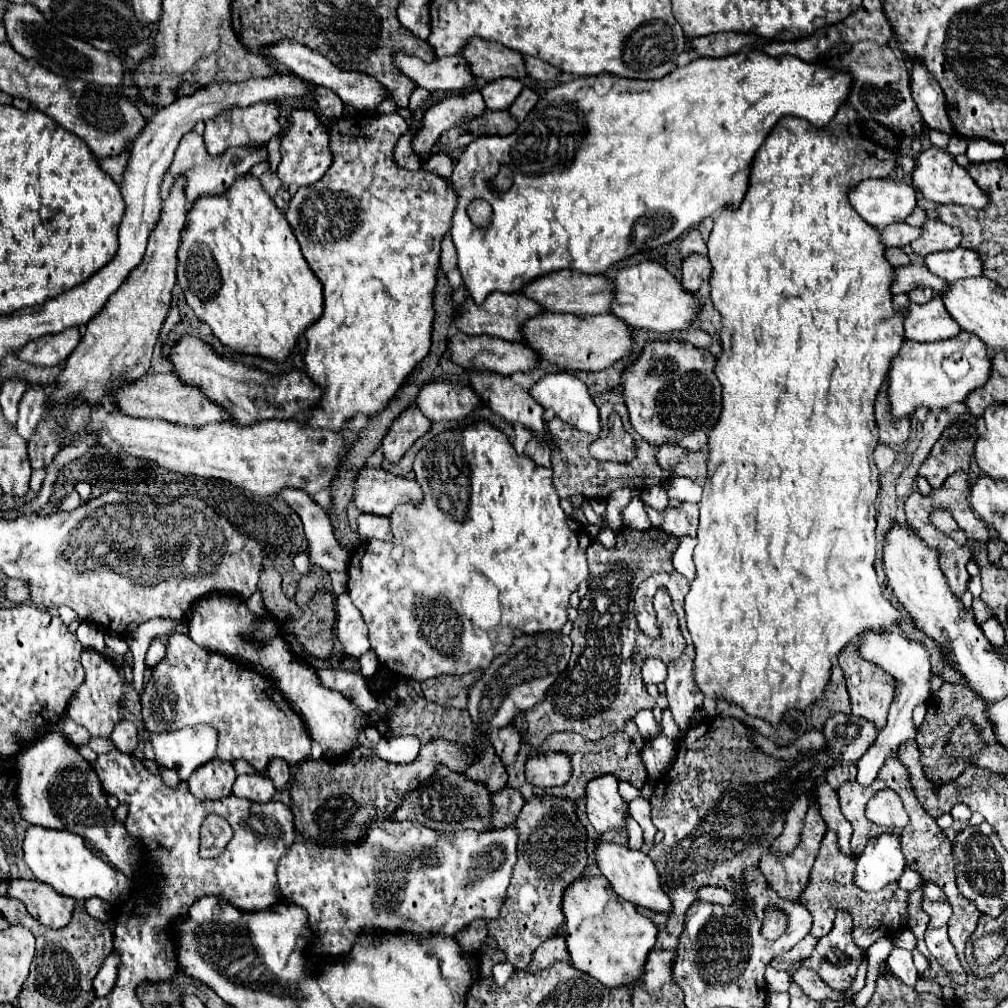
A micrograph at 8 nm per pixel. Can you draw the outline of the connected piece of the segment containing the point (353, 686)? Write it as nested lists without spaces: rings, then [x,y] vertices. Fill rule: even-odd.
[[[317,670],[321,682],[333,690],[339,690],[343,694],[349,694],[353,702],[363,712],[373,712],[377,708],[377,700],[371,694],[367,680],[359,672],[347,672],[347,670]]]

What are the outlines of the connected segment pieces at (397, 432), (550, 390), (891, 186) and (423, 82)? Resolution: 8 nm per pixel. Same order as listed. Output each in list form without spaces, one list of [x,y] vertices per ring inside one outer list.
[[[409,406],[391,424],[389,434],[379,444],[379,450],[383,452],[387,462],[399,462],[399,458],[409,450],[409,446],[419,436],[423,436],[429,428],[431,428],[431,422],[423,416],[423,412],[417,406]]]
[[[569,372],[547,374],[531,388],[531,396],[543,406],[551,408],[557,418],[575,426],[577,430],[599,434],[599,410],[593,404],[587,386]]]
[[[861,180],[847,194],[853,210],[873,228],[903,222],[917,204],[917,192],[901,180]]]
[[[395,52],[393,62],[401,74],[411,78],[417,86],[425,90],[463,90],[469,88],[475,80],[469,66],[463,62],[463,58],[457,56],[445,56],[433,62],[423,62],[417,56]]]

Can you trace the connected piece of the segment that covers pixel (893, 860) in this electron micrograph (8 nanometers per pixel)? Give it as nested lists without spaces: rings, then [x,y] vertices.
[[[881,834],[855,858],[853,882],[859,890],[875,892],[897,882],[903,870],[905,862],[903,852],[899,850],[899,838],[893,834]]]

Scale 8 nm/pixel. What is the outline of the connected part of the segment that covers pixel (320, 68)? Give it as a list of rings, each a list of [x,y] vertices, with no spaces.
[[[281,40],[273,46],[267,46],[263,50],[263,54],[271,60],[277,60],[279,64],[285,64],[295,76],[307,80],[307,82],[315,82],[319,86],[325,86],[329,90],[333,90],[345,104],[357,108],[357,110],[375,110],[387,96],[387,90],[383,90],[383,86],[379,86],[377,82],[373,82],[373,78],[367,78],[365,74],[355,74],[355,72],[347,72],[341,70],[337,66],[333,66],[333,62],[327,62],[327,58],[323,58],[321,54],[315,54],[315,50],[293,42],[293,40]]]

